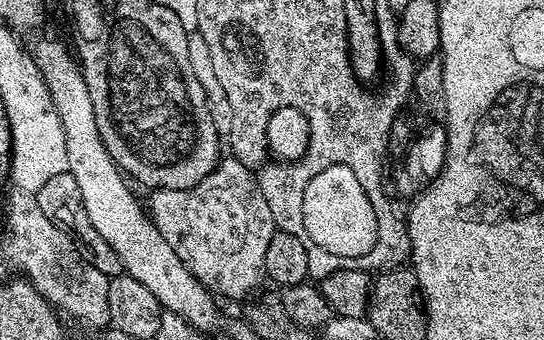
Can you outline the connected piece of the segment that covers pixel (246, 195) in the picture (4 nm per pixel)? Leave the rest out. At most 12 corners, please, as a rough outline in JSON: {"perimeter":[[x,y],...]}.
{"perimeter":[[224,159],[150,217],[217,298],[265,280],[278,171]]}

